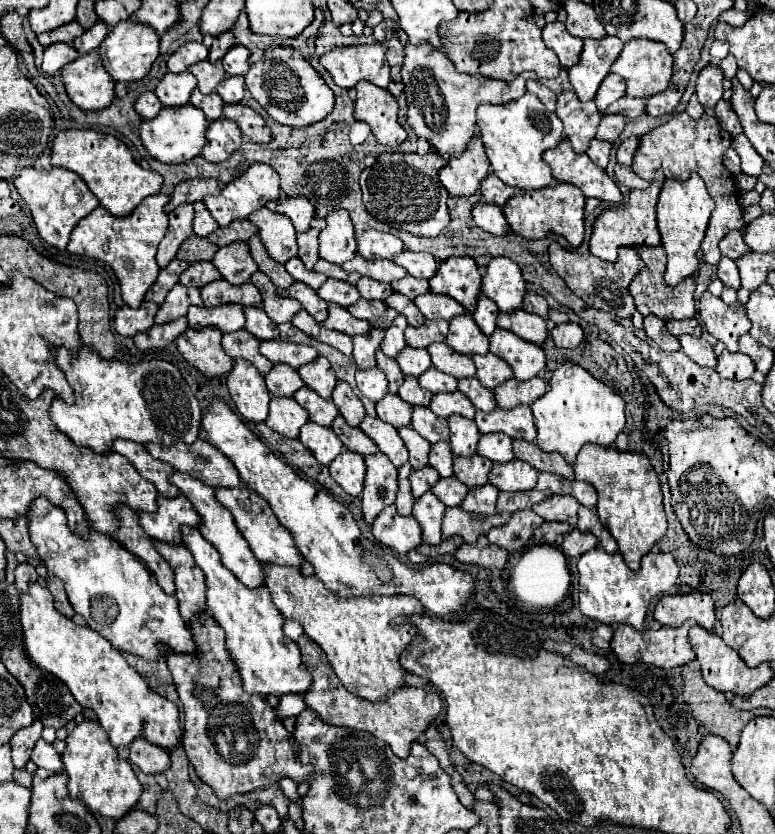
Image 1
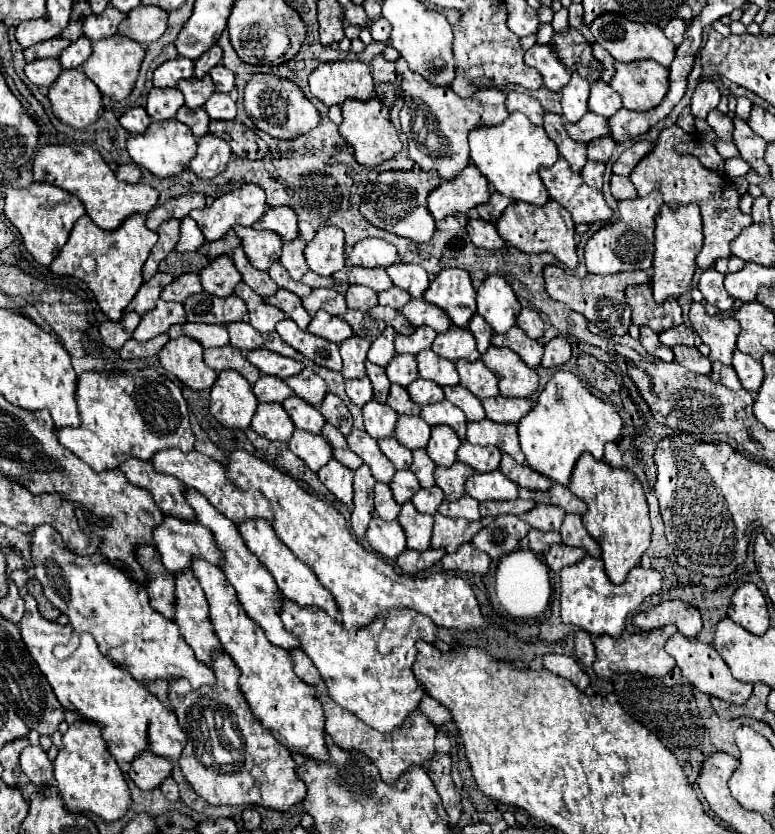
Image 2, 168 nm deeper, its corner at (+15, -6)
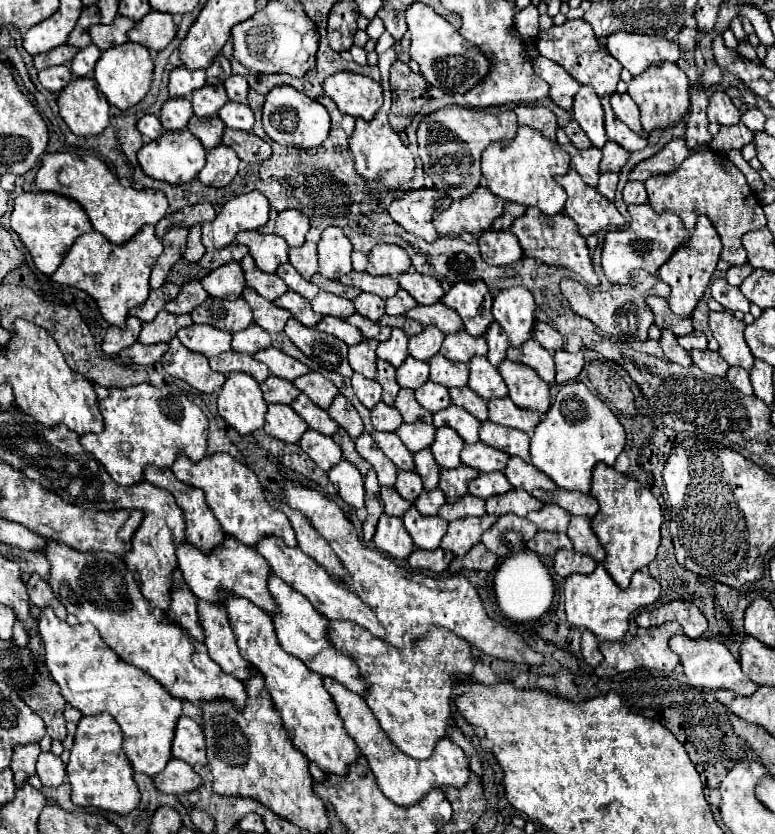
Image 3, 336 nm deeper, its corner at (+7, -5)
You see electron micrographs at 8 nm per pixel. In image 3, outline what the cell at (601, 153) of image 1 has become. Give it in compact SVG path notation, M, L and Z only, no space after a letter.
M602 173L602 175L600 175L600 183L598 183L596 189L598 189L608 201L614 201L616 185L618 185L618 175L616 175L616 173Z

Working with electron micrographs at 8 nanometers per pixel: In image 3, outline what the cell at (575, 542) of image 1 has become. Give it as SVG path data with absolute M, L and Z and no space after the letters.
M560 549L554 557L554 573L560 577L568 577L574 573L590 575L594 569L596 569L596 563L592 561L592 557L582 557L580 553L574 553L574 551Z

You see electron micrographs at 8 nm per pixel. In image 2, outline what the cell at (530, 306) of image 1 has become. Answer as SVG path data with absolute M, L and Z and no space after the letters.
M522 308L522 312L516 318L516 326L520 326L534 340L538 340L546 330L546 324L542 322L540 314L532 308Z

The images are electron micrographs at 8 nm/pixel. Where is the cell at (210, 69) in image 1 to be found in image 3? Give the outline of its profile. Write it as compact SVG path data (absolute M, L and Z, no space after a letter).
M206 85L204 89L198 89L192 93L192 105L196 117L214 117L222 109L222 105L228 103L226 89L222 85Z

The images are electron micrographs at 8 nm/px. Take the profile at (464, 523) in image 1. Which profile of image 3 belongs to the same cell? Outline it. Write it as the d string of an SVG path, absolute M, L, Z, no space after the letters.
M496 515L456 519L448 525L448 533L442 539L442 549L452 551L456 557L464 557L482 537L482 533L496 521Z

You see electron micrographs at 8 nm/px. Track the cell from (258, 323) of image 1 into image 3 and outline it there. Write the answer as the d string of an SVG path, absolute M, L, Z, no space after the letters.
M250 325L248 329L242 329L240 333L234 333L232 349L238 353L250 353L254 355L260 349L270 347L270 335L260 329L258 325Z

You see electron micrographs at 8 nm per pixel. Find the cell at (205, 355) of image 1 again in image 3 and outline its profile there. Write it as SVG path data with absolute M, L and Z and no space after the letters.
M176 337L168 343L168 351L162 357L162 367L172 377L186 381L190 387L202 393L216 393L226 381L222 373L210 369L208 359L204 355L186 349Z

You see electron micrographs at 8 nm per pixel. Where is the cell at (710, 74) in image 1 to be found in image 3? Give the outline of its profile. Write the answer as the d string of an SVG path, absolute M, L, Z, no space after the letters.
M714 91L708 105L708 119L718 125L736 125L740 123L740 111L732 103L726 91Z

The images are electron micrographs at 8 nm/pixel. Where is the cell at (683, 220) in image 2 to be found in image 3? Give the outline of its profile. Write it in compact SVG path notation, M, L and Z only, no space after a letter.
M700 215L694 235L690 237L690 241L686 245L682 245L682 249L678 249L658 271L660 279L664 279L664 283L668 283L672 287L672 293L668 297L670 309L680 315L680 317L690 317L698 305L698 301L702 299L706 287L712 281L712 275L716 271L716 265L720 261L720 237L716 233L716 229L712 227L712 223L708 221L708 217Z

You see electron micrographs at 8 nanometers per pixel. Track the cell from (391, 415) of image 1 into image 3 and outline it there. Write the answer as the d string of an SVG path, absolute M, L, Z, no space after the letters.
M380 401L372 409L372 425L376 431L396 431L402 423L402 415L396 407L388 407L384 401Z

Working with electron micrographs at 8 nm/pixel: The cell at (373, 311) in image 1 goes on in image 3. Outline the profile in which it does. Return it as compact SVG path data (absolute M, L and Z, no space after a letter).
M354 313L354 315L346 317L346 321L348 321L350 325L354 325L354 327L358 327L360 333L362 333L366 339L378 339L378 335L380 335L380 331L382 331L382 327L380 327L378 323L372 323L370 319L362 317L360 313Z

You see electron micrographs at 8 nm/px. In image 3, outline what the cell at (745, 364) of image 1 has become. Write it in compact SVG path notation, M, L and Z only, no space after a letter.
M730 367L730 371L728 371L728 381L730 381L736 389L740 389L744 395L752 395L752 393L754 393L754 391L752 391L752 383L750 383L750 373L744 371L744 369L740 369L740 367Z

